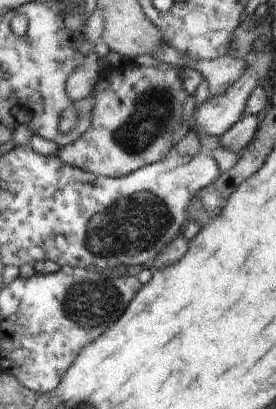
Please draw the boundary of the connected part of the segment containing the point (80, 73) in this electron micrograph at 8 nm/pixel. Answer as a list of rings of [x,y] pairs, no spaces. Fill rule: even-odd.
[[[96,52],[89,53],[85,57],[84,63],[69,75],[67,79],[66,94],[73,101],[85,99],[94,89],[96,81],[100,78],[99,72],[101,69],[97,62],[98,54]]]

